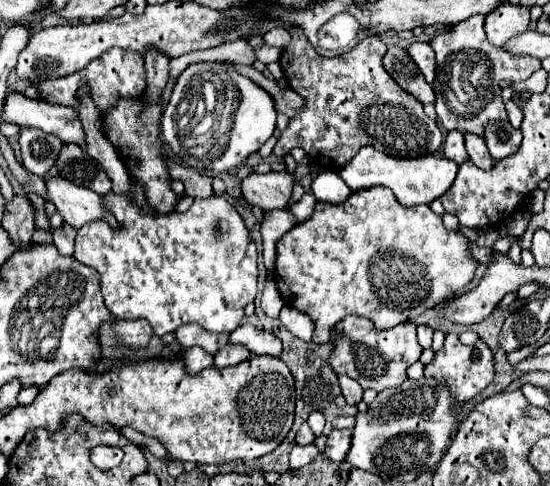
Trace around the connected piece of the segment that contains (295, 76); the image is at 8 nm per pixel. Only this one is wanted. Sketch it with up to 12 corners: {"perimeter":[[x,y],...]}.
{"perimeter":[[300,27],[280,67],[304,107],[274,145],[338,171],[364,145],[440,149],[422,103],[384,71],[386,45],[314,51]]}

